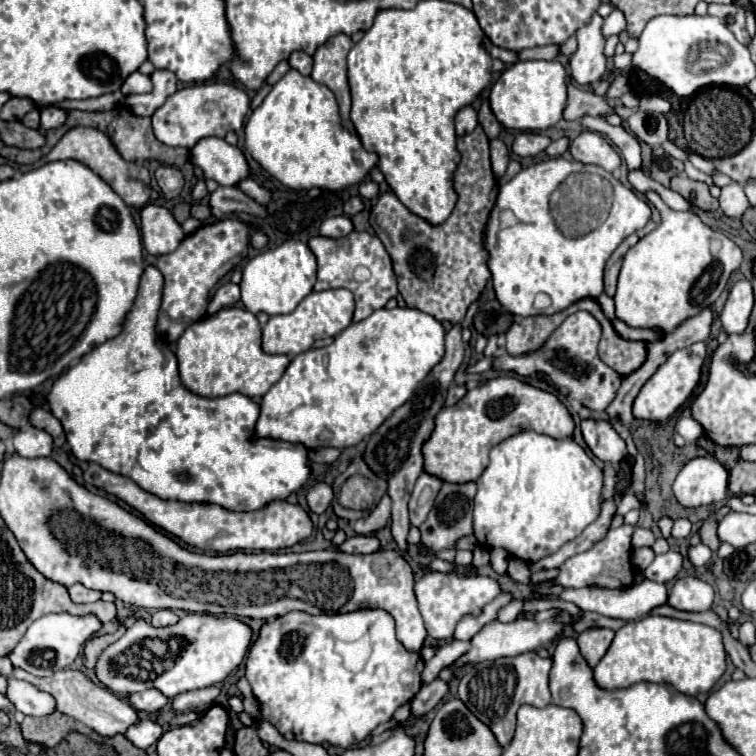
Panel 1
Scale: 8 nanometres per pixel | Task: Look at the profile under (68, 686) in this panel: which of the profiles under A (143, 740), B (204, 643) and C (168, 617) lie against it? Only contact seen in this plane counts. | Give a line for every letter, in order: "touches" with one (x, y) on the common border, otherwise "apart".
A: touches (131, 725)
B: touches (111, 690)
C: apart

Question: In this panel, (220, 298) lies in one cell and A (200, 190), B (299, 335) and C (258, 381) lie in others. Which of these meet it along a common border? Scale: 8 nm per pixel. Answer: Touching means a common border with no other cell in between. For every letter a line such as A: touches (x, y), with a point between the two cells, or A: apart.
A: apart
B: apart
C: touches (223, 308)

